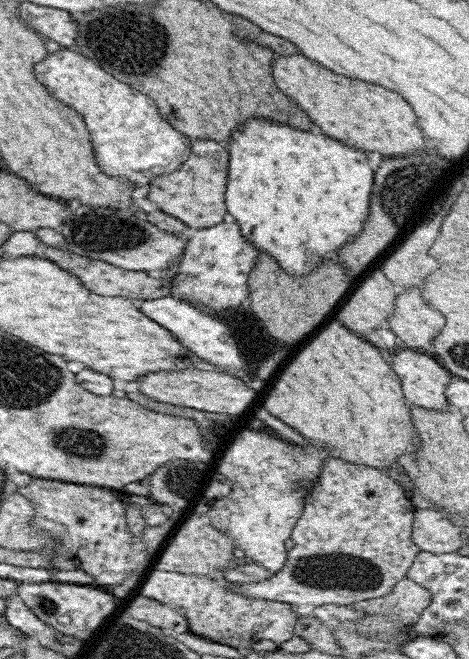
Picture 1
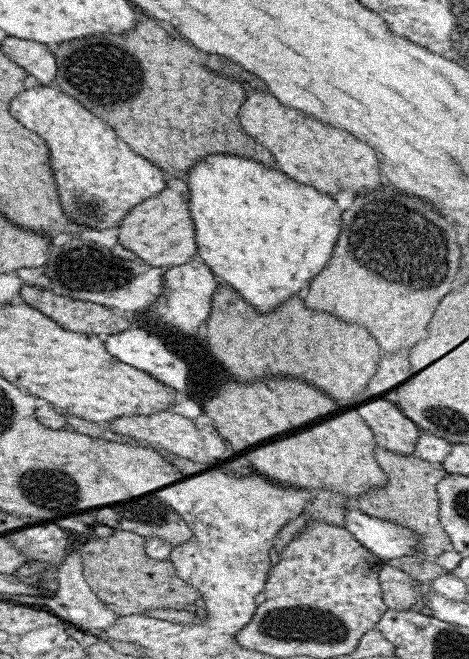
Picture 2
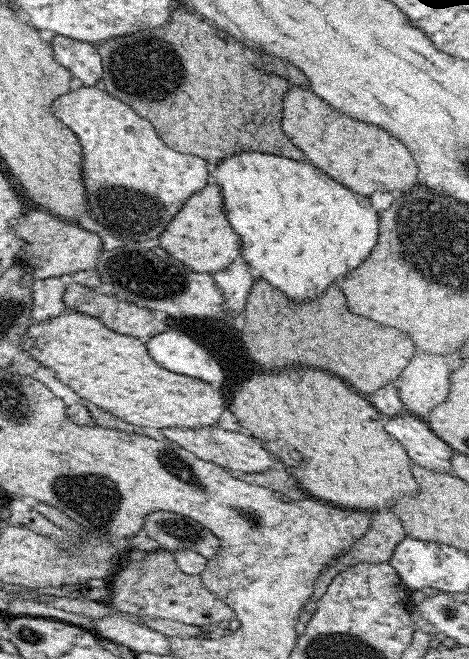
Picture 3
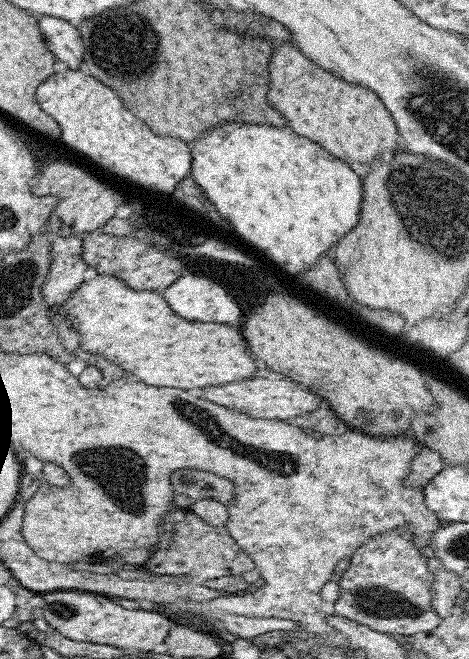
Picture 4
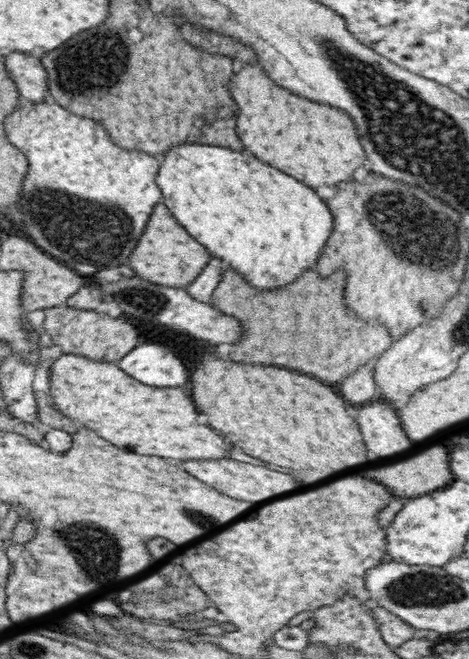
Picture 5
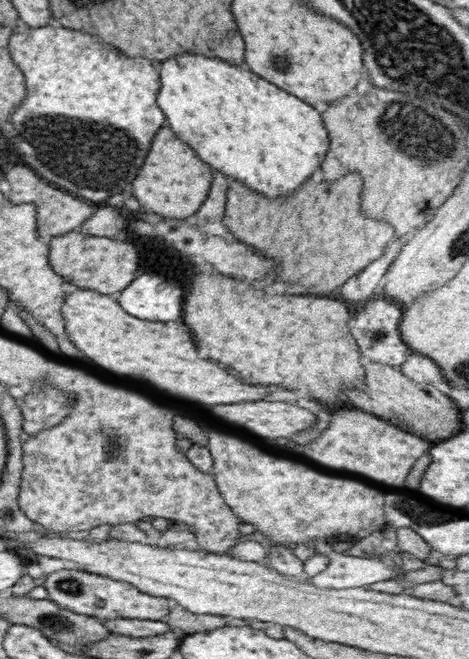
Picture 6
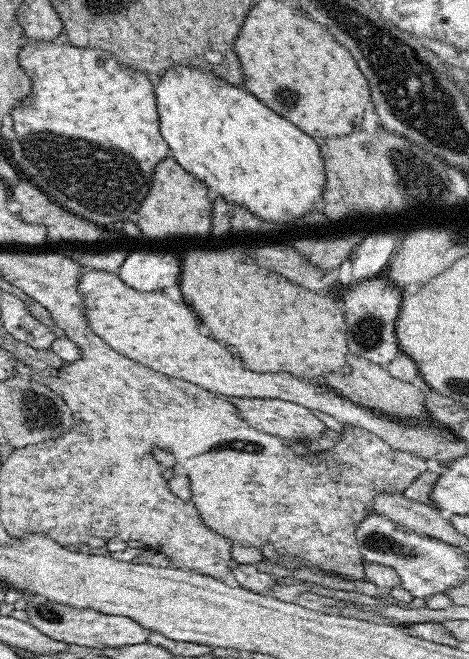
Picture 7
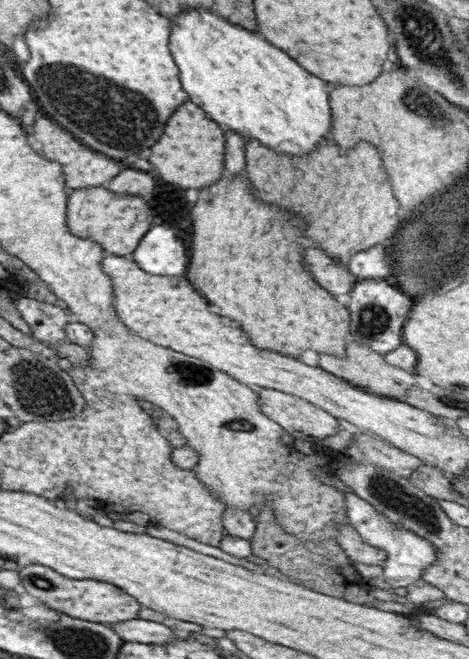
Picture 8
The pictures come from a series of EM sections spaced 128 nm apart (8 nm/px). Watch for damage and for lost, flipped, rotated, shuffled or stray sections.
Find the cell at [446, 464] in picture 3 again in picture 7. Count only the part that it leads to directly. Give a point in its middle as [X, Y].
[371, 311]

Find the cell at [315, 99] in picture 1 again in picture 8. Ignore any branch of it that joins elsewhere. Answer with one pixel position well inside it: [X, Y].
[301, 6]

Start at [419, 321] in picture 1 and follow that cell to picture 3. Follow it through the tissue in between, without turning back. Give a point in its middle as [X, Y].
[424, 383]

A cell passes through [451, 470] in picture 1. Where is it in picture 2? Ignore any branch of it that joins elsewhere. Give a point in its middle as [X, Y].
[410, 499]

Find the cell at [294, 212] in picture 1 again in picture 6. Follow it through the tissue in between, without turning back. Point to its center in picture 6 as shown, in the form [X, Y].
[236, 121]

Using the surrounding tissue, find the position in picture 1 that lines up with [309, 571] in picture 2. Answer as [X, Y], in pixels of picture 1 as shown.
[343, 519]

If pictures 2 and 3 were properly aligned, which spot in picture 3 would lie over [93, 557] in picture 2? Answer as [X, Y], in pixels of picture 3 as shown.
[132, 576]

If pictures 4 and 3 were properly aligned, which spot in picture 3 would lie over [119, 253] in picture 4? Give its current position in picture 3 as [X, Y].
[103, 301]

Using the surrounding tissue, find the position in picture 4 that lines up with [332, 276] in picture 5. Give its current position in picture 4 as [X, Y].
[352, 247]

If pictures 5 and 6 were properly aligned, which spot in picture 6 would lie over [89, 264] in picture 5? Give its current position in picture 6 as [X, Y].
[93, 193]

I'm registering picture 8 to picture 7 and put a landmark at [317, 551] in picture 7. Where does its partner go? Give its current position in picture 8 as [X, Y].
[306, 536]

